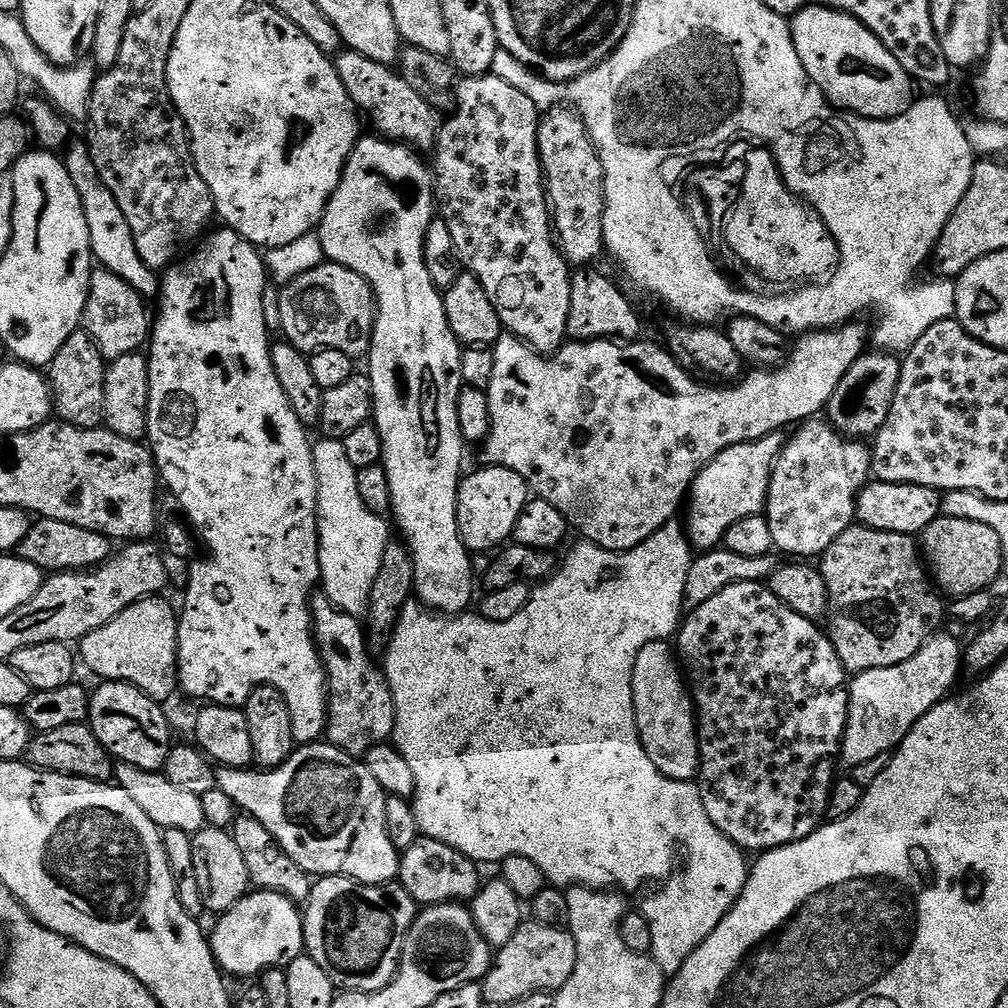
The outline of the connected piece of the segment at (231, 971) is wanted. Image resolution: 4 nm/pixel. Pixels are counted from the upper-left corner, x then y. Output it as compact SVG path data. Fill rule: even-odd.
M249 891L217 920L216 929L210 932L212 953L221 972L229 977L259 977L268 968L284 968L305 951L301 909L277 892Z

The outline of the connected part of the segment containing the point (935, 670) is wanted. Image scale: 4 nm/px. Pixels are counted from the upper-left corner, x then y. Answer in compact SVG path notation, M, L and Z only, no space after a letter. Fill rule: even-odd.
M944 630L937 631L935 636L931 636L914 654L914 658L906 658L898 666L889 668L875 668L865 672L855 673L851 677L848 689L848 725L844 731L844 741L840 747L840 760L848 763L849 769L862 766L862 762L870 762L870 758L878 758L878 754L891 754L900 747L905 738L910 734L910 730L917 722L930 711L935 704L949 699L952 687L956 684L956 679L962 672L962 644L952 636L947 636Z

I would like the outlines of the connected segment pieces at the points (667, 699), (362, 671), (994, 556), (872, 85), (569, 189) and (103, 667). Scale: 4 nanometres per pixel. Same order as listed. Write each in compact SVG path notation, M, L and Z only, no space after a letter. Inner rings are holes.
M659 640L650 642L650 646L642 646L632 671L632 697L640 745L646 750L646 758L650 758L650 762L654 762L654 766L658 766L666 778L695 781L700 774L700 735L696 733L696 709L682 665L671 643Z
M323 594L313 595L310 613L312 635L316 637L316 648L327 677L327 743L354 757L363 757L374 746L389 743L392 739L396 707L388 680L377 665L376 668L372 665L366 628L357 617L339 612L334 602L330 602L330 598Z
M941 514L920 533L918 544L935 585L951 599L987 591L1006 562L1002 558L1000 537L992 526L984 522Z
M810 6L791 17L790 23L794 46L798 50L798 58L802 58L802 66L806 66L809 81L816 85L833 108L844 114L864 116L868 120L892 120L895 116L902 115L914 103L912 77L906 74L906 70L902 70L898 58L894 58L894 54L886 50L884 43L850 14L833 8Z
M552 110L541 119L538 138L540 165L544 167L544 187L548 198L548 207L552 213L554 239L560 253L572 266L588 266L601 255L605 255L604 246L604 167L600 156L588 137L584 121L575 110Z
M164 598L139 600L78 642L83 667L85 664L94 675L101 676L101 681L132 684L157 702L165 702L178 692L177 654L178 612Z

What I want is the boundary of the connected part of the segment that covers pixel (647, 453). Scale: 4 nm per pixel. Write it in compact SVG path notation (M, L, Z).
M849 322L847 324L840 325L839 328L835 330L825 330L825 331L810 331L803 333L799 337L800 340L791 345L788 359L780 365L779 368L774 368L771 370L752 370L747 374L741 375L740 379L736 381L735 384L731 386L709 386L707 384L699 383L694 377L682 367L678 361L672 356L671 352L668 351L667 347L661 346L660 348L656 344L644 344L645 342L617 342L615 340L578 340L575 342L565 343L564 347L557 350L555 356L541 356L539 352L536 352L533 348L528 347L519 340L518 337L511 334L501 335L500 339L496 341L494 345L494 378L490 378L490 386L487 388L488 394L488 405L490 406L490 430L488 431L488 437L484 439L482 445L482 451L484 451L485 465L491 466L493 468L505 468L506 470L514 470L514 474L518 474L523 478L528 484L529 489L539 499L550 502L550 506L554 506L554 510L558 510L567 518L569 525L573 529L576 528L581 532L583 539L590 544L596 544L600 548L604 548L607 552L625 552L630 550L634 546L638 546L642 542L646 542L646 538L650 538L650 534L654 534L662 526L673 523L676 511L681 511L682 505L685 503L686 497L689 495L694 478L699 474L699 472L706 467L706 465L713 460L718 454L722 454L722 450L726 450L730 446L738 446L739 444L745 444L746 442L754 442L758 438L770 435L771 432L779 432L781 430L787 429L787 424L792 424L791 426L799 425L805 420L810 420L819 417L821 413L827 409L830 398L834 398L834 390L838 390L838 382L842 382L842 378L846 374L846 370L850 370L850 366L854 366L854 362L859 356L864 355L866 351L866 345L870 340L870 332L866 327L863 328L860 322Z

